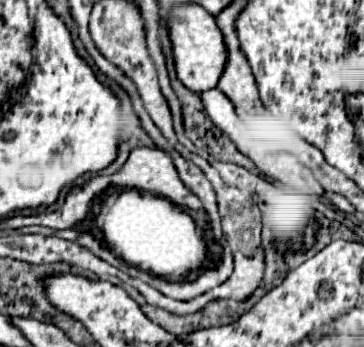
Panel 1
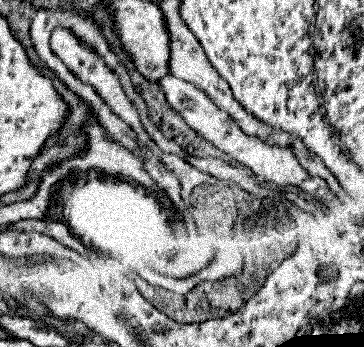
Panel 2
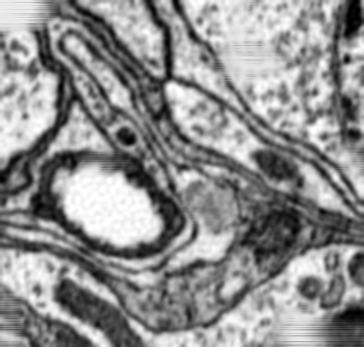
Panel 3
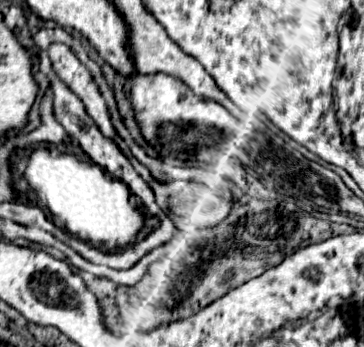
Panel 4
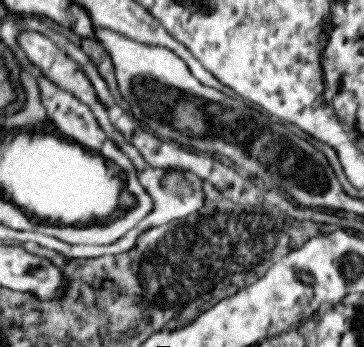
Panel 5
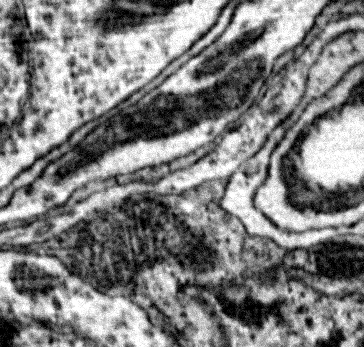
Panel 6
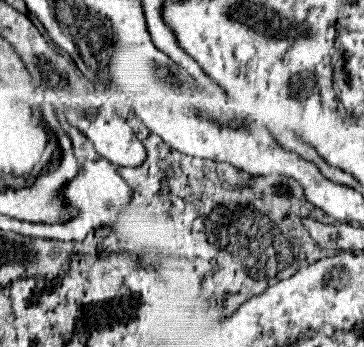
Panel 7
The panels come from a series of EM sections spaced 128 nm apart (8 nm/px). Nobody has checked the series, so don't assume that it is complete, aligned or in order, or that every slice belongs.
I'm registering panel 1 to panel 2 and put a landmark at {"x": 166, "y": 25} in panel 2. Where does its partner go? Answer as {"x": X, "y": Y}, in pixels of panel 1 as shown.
{"x": 194, "y": 31}

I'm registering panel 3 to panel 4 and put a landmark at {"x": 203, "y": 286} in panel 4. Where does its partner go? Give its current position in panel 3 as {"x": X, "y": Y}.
{"x": 207, "y": 297}

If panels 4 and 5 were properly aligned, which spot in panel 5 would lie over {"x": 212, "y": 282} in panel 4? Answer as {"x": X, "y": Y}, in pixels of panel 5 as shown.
{"x": 212, "y": 286}

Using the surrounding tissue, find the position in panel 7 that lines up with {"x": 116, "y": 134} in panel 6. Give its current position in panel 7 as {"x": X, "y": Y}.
{"x": 253, "y": 134}

